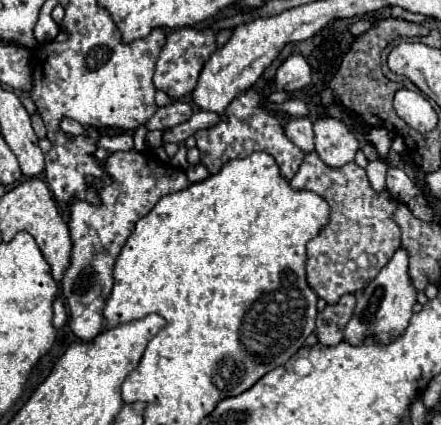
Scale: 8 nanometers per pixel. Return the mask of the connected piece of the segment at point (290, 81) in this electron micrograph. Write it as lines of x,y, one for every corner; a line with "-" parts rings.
291,55
275,75
277,89
293,93
311,83
311,67
303,55

